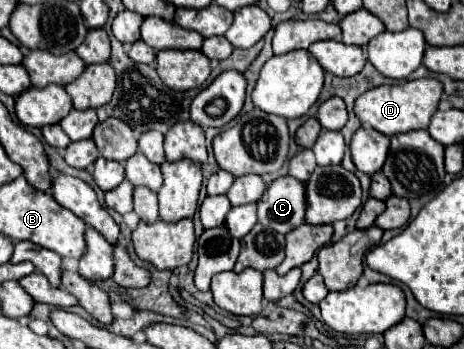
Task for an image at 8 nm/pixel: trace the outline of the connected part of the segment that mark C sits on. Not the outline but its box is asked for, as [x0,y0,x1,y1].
[257,176,305,234]

